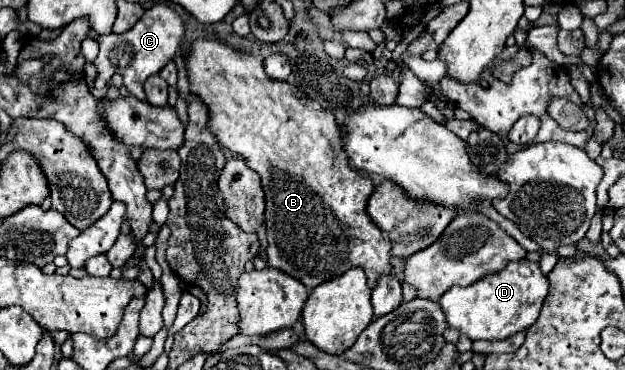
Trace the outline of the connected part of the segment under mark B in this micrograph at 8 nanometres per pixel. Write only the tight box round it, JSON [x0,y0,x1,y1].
[185,40,393,290]

